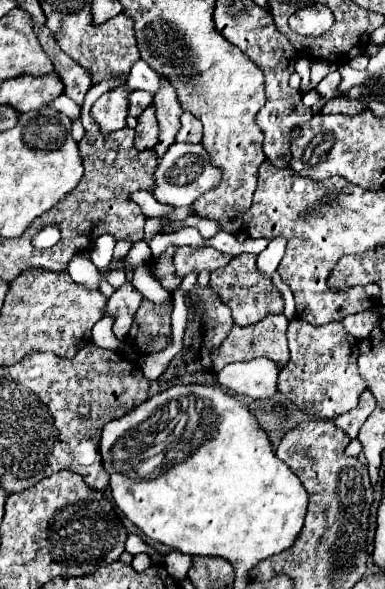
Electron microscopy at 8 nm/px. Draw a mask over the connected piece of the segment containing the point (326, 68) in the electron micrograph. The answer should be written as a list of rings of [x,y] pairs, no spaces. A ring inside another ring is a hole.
[[[312,60],[312,68],[310,68],[310,90],[316,90],[316,86],[322,82],[322,78],[332,72],[334,66],[322,60]]]

